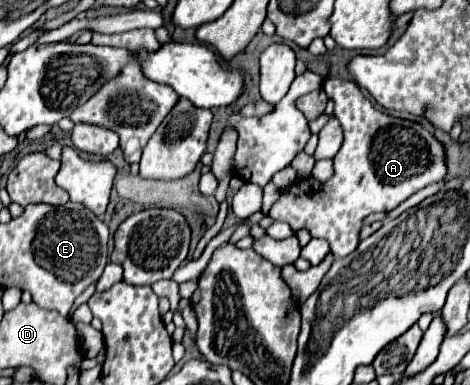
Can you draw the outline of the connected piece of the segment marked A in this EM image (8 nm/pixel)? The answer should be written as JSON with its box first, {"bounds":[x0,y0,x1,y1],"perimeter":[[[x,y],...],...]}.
{"bounds":[269,78,449,258],"perimeter":[[[329,78],[323,82],[323,90],[335,102],[333,116],[341,122],[341,128],[343,128],[343,146],[339,148],[339,152],[333,158],[335,174],[327,182],[317,182],[313,178],[297,180],[291,186],[291,194],[273,204],[269,216],[291,224],[293,232],[297,232],[299,228],[307,228],[313,238],[323,238],[329,242],[335,258],[343,258],[357,248],[359,230],[361,230],[361,222],[365,216],[369,216],[373,212],[393,210],[395,206],[399,206],[403,200],[407,200],[417,190],[421,190],[429,184],[435,184],[435,182],[445,182],[449,170],[447,170],[445,146],[435,138],[431,128],[423,126],[417,120],[389,116],[389,114],[377,110],[363,96],[363,92],[357,88],[357,84],[353,80]]]}

